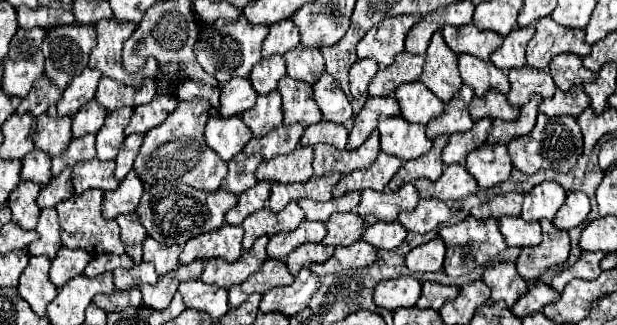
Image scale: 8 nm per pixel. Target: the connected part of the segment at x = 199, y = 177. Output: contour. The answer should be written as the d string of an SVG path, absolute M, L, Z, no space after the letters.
M202 99L178 101L178 107L170 113L170 117L162 125L158 125L146 133L140 153L134 161L134 171L138 173L142 183L146 183L146 185L166 185L166 183L180 185L180 183L184 183L184 185L190 185L194 189L208 191L208 193L214 193L220 189L220 183L226 177L228 167L200 139L202 129L208 121L208 117L206 117L208 109L210 109L210 103L202 101Z

